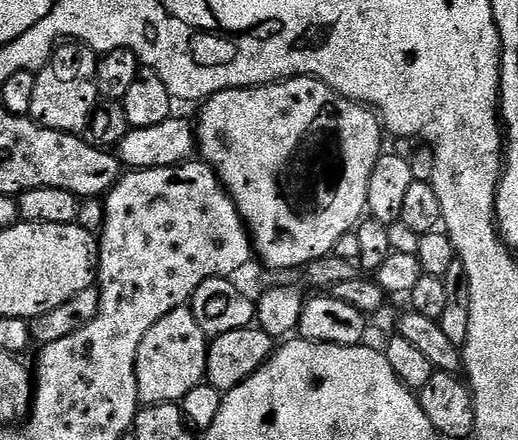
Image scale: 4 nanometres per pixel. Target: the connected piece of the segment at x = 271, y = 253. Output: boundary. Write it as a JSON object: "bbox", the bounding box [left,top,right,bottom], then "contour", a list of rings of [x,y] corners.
{"bbox":[194,76,382,269],"contour":[[[293,76],[287,80],[278,80],[274,84],[262,84],[259,88],[231,88],[215,92],[203,101],[201,108],[204,109],[200,112],[200,121],[195,121],[194,124],[199,159],[216,173],[216,177],[224,186],[224,191],[240,211],[240,217],[244,220],[244,227],[248,230],[255,255],[258,260],[260,256],[261,262],[266,267],[303,269],[318,258],[333,255],[338,246],[338,238],[353,231],[360,221],[365,219],[370,174],[374,174],[374,166],[382,155],[382,148],[380,148],[382,125],[371,108],[355,104],[353,100],[347,100],[345,96],[340,96],[333,88],[312,76]]]}

